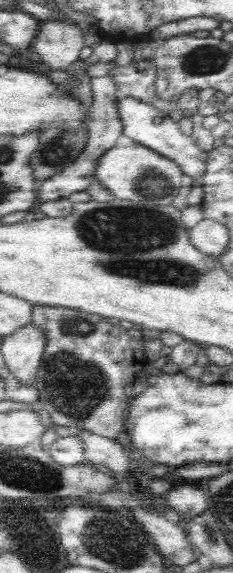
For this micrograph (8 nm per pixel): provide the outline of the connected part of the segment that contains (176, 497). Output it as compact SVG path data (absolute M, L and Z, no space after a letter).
M179 485L166 494L168 506L178 515L199 515L207 510L205 493L193 485Z

